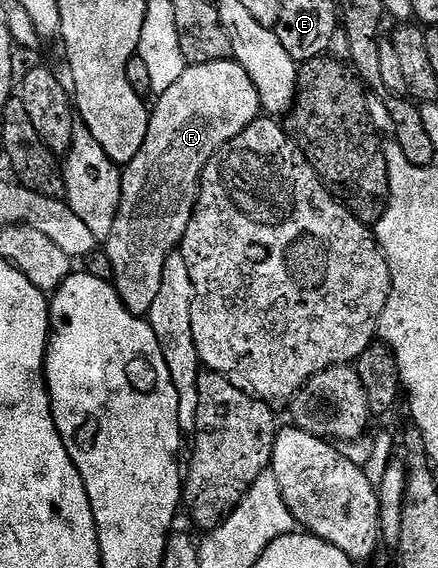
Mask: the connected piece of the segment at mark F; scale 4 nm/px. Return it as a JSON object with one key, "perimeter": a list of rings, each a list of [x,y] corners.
{"perimeter":[[[232,60],[189,66],[156,101],[157,107],[152,107],[149,116],[143,148],[139,148],[135,160],[124,163],[121,170],[119,212],[111,227],[111,236],[103,242],[103,249],[114,268],[113,287],[126,308],[138,316],[148,315],[151,304],[155,304],[155,296],[159,296],[165,257],[180,247],[187,224],[191,224],[206,164],[215,152],[219,152],[219,148],[223,148],[223,144],[235,140],[235,136],[239,136],[239,132],[243,132],[243,128],[250,126],[262,113],[259,92],[251,82],[251,76],[247,76],[244,68]]]}

